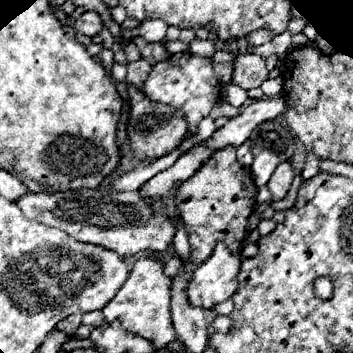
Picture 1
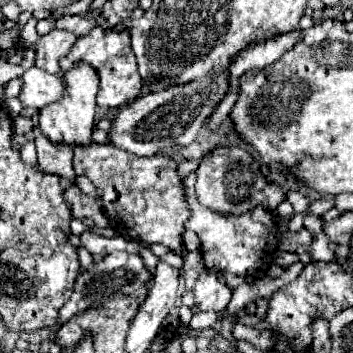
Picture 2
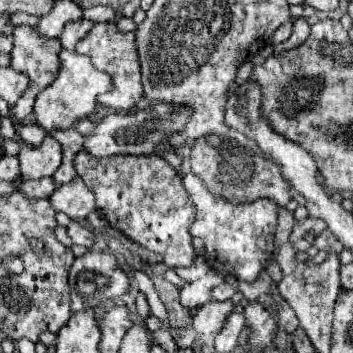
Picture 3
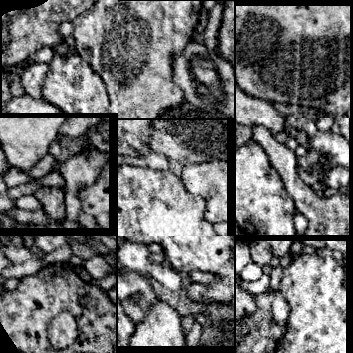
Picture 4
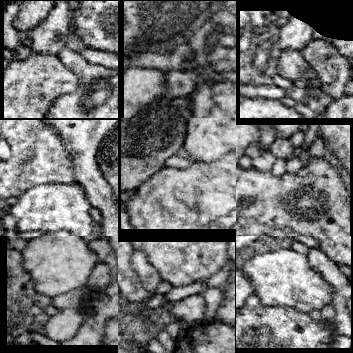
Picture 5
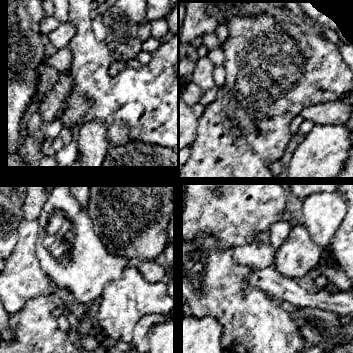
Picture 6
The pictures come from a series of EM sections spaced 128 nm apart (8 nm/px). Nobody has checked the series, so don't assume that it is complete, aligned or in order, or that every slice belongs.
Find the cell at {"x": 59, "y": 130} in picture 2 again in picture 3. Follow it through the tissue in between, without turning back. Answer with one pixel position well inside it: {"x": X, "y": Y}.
{"x": 72, "y": 97}

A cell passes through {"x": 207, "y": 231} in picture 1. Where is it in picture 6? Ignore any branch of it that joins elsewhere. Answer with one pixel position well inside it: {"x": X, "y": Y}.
{"x": 274, "y": 69}

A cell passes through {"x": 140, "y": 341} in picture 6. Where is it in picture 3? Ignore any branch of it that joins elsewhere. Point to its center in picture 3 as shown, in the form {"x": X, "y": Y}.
{"x": 77, "y": 30}

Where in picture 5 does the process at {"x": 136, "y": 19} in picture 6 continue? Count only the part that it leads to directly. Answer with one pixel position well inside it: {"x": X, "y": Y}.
{"x": 297, "y": 32}

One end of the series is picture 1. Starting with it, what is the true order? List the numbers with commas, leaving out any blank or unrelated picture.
1, 2, 3, 4, 5, 6

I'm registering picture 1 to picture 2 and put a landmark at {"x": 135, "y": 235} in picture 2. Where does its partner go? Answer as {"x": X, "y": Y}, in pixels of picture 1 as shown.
{"x": 248, "y": 168}

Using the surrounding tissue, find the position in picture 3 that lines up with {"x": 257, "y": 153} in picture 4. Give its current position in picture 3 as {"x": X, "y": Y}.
{"x": 263, "y": 193}

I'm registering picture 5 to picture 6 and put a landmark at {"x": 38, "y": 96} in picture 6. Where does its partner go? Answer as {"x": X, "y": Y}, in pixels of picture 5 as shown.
{"x": 160, "y": 16}

